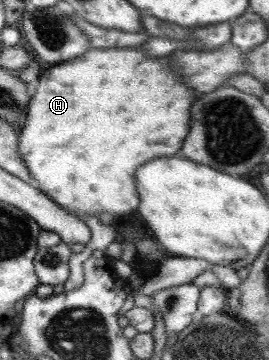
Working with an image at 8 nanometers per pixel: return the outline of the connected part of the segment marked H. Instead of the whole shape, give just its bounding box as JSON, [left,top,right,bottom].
[17,42,244,221]

